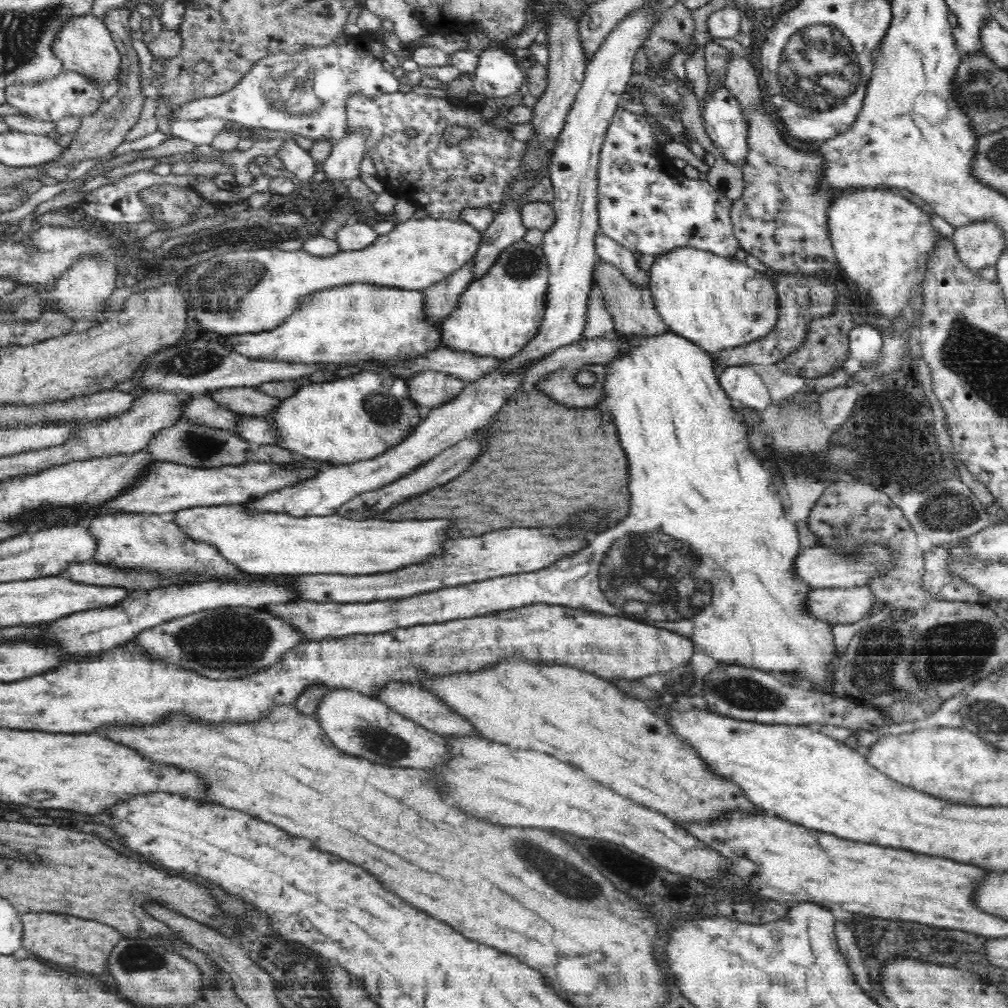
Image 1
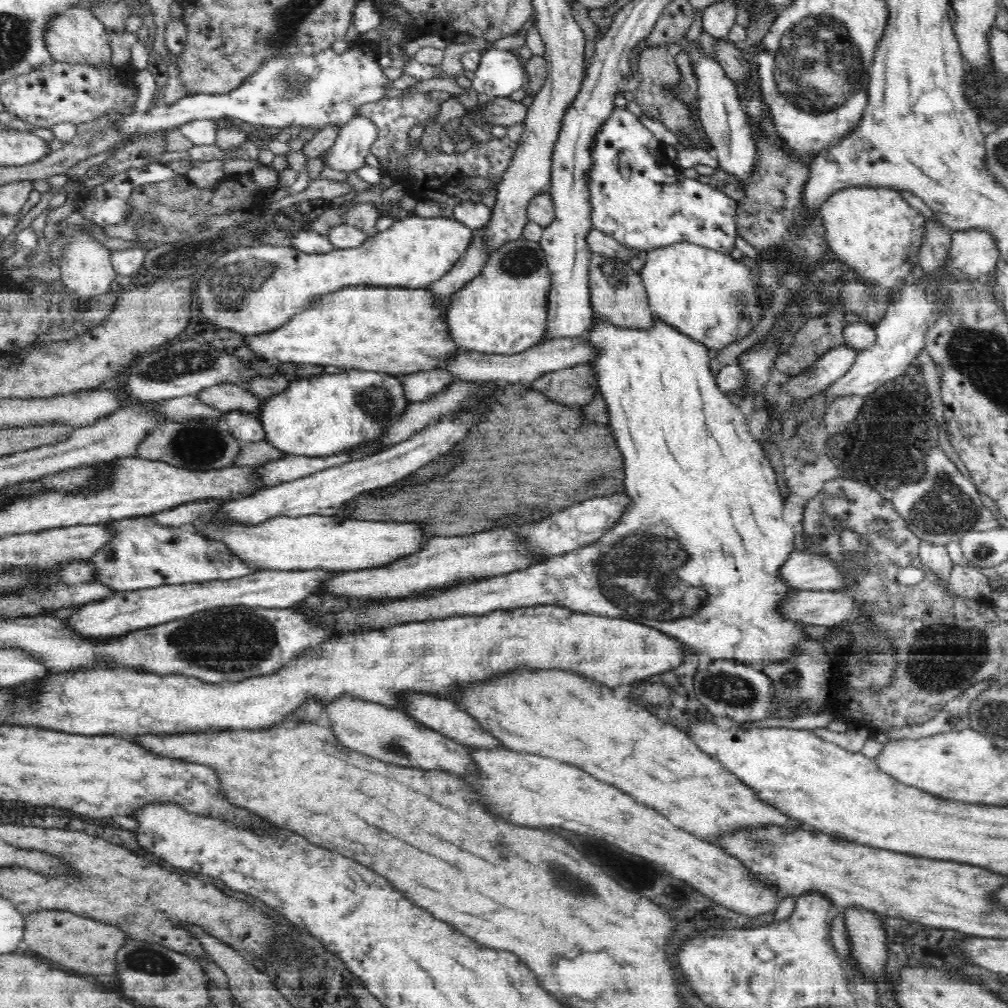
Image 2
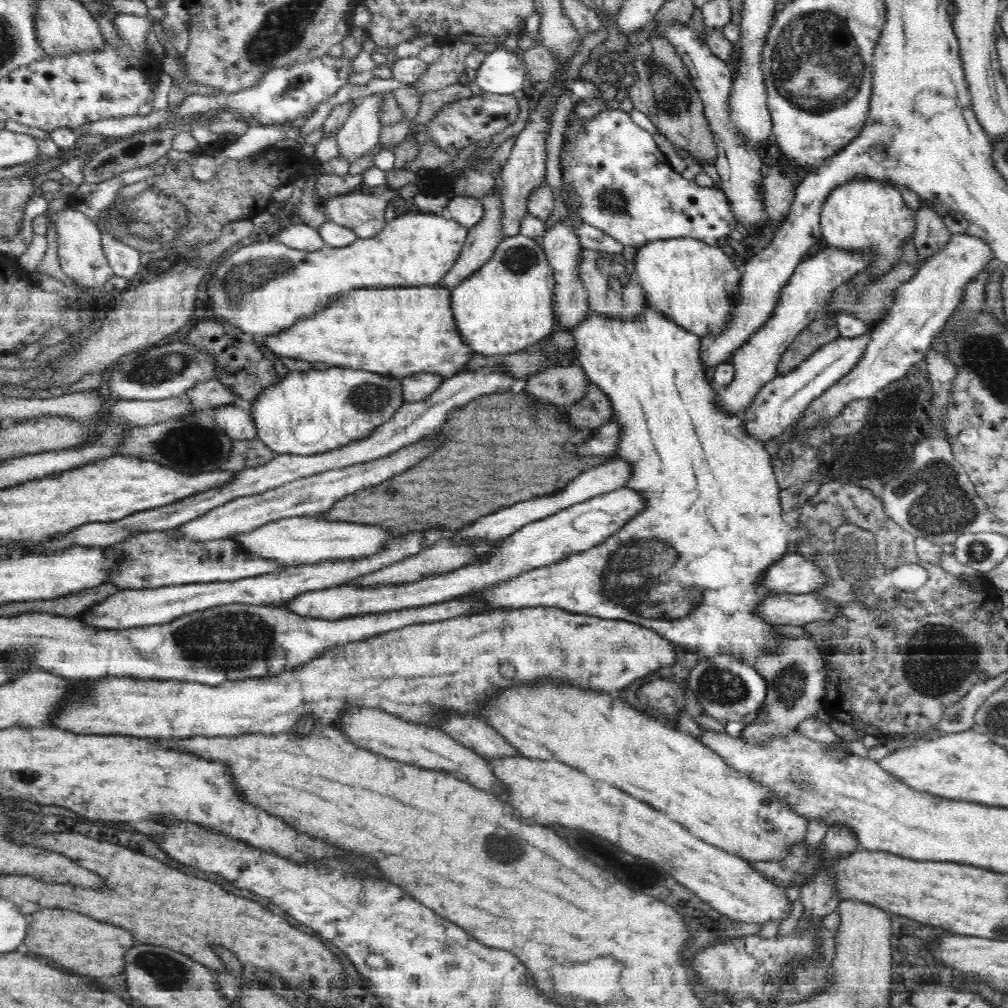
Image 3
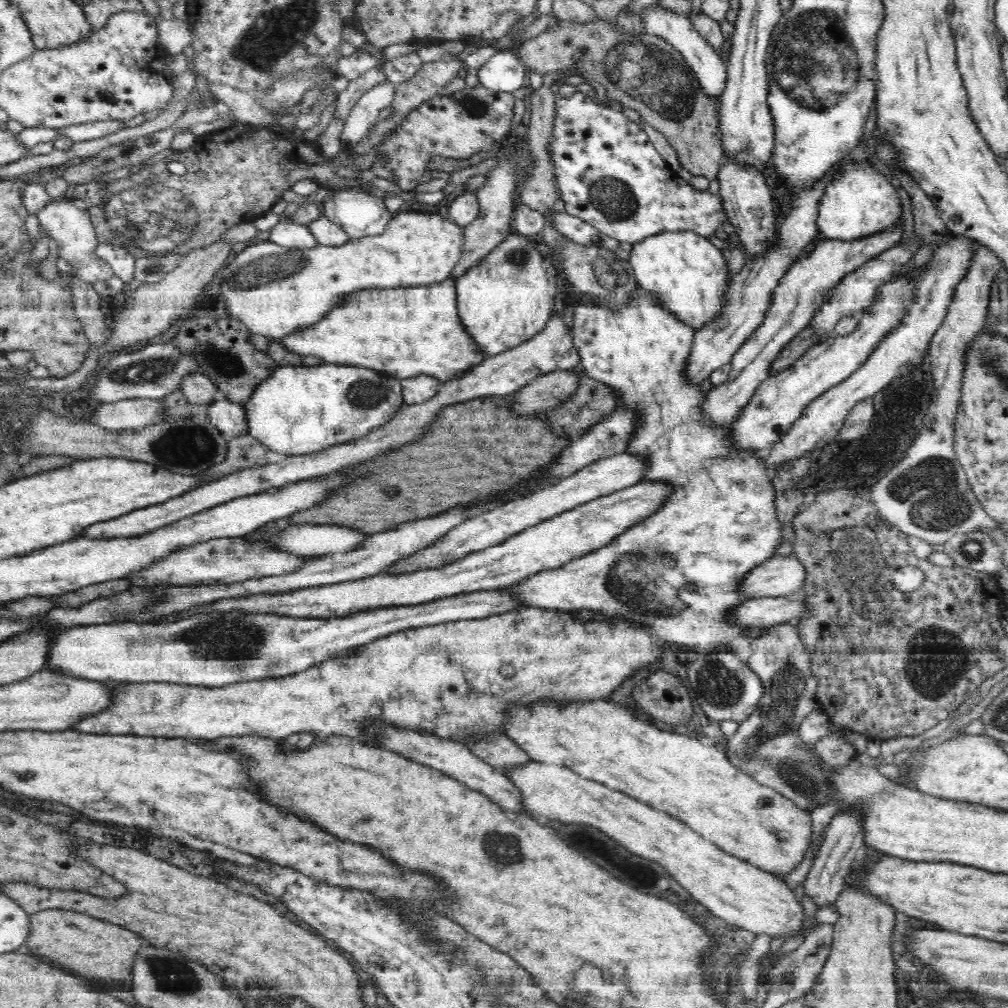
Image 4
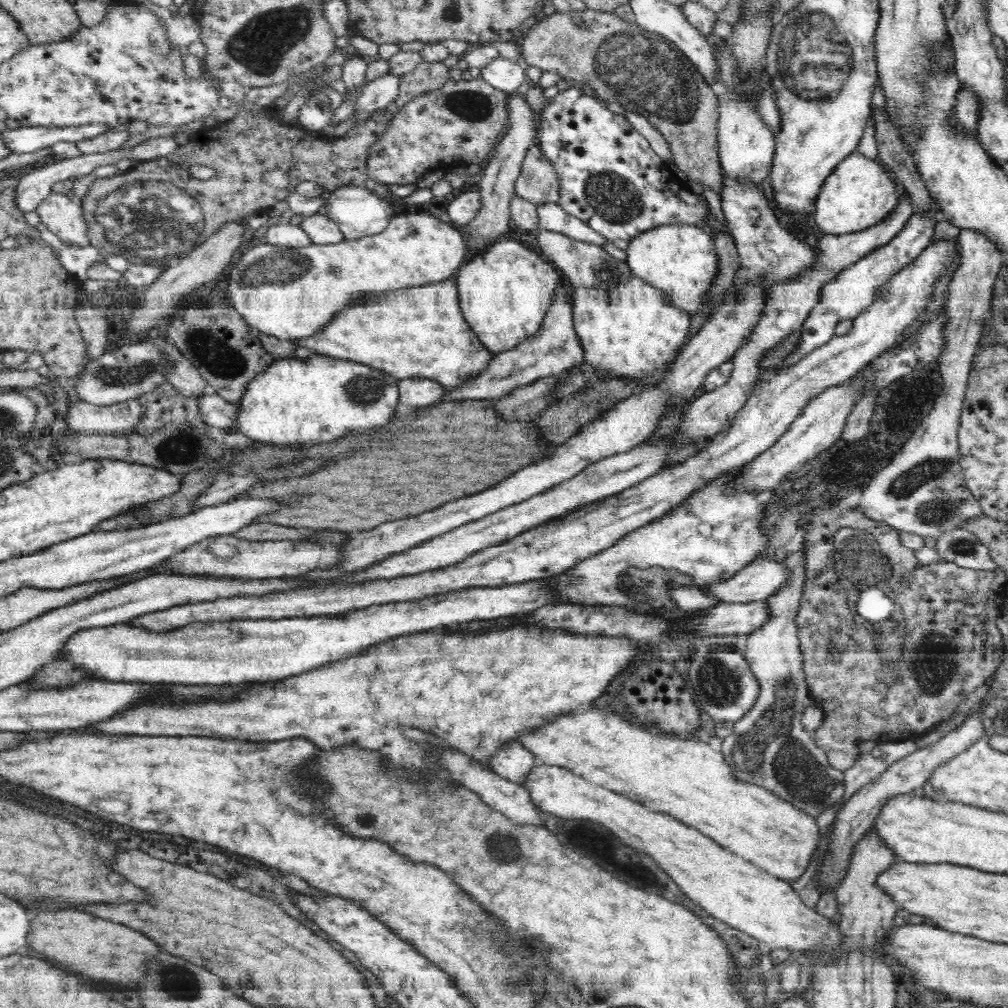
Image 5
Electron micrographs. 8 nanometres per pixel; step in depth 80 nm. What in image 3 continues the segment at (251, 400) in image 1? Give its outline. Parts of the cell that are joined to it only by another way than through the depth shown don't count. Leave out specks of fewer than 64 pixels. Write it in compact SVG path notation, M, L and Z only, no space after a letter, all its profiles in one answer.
M217 379L211 381L200 381L194 388L186 392L190 399L191 406L195 410L205 408L216 408L222 405L234 405L235 394L232 394L226 386Z

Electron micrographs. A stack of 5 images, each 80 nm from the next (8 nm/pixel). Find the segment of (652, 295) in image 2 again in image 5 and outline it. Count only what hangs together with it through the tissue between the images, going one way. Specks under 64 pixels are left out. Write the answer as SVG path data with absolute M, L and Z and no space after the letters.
M662 225L634 237L626 251L632 274L660 289L678 310L684 310L688 316L698 314L718 270L712 237L696 225Z

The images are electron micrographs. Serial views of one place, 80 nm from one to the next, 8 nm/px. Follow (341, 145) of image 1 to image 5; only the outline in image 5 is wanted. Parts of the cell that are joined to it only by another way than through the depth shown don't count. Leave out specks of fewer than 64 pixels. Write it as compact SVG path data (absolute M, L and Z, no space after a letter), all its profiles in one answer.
M386 72L384 76L371 80L356 102L354 112L357 118L352 125L368 120L376 110L386 109L398 97L400 80L401 78L393 76L392 72Z

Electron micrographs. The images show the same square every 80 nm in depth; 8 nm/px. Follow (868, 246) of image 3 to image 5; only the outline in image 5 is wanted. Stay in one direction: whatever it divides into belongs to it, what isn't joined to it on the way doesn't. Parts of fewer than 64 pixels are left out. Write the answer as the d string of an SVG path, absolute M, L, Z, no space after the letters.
M854 151L825 178L816 198L816 224L828 235L858 233L890 217L898 206L896 182L878 161Z

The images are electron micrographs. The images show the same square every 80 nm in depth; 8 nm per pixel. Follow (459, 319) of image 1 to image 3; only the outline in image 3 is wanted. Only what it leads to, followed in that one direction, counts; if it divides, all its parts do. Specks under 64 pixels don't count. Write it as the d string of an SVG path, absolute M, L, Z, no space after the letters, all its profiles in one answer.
M529 236L504 237L496 252L472 276L451 290L451 308L460 340L476 353L518 353L546 338L554 328L554 277L543 247Z

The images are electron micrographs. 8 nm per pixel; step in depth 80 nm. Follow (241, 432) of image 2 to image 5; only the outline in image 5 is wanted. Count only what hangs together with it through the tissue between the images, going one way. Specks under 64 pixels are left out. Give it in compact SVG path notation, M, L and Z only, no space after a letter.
M202 393L197 399L200 421L210 426L217 426L226 431L236 431L235 417L238 415L238 406L226 402L216 394Z

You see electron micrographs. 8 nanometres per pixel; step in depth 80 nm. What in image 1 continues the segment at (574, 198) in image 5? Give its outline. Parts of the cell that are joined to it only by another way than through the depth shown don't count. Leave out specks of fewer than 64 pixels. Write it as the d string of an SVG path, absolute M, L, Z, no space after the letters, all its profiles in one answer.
M621 106L616 109L608 126L607 136L600 149L598 174L599 230L631 251L654 256L671 252L672 249L692 248L734 258L742 249L734 235L729 211L731 200L714 190L708 181L686 178L683 170L675 167L663 152L663 146L656 139L651 119L627 111Z

